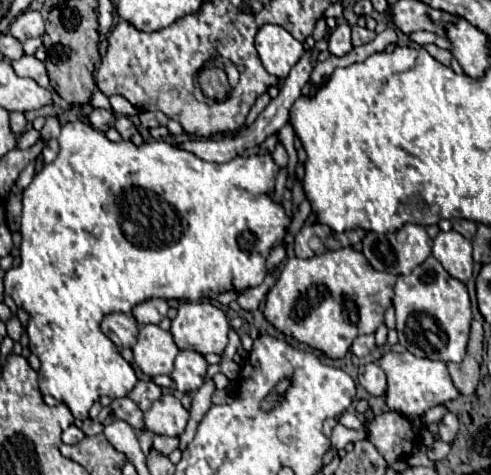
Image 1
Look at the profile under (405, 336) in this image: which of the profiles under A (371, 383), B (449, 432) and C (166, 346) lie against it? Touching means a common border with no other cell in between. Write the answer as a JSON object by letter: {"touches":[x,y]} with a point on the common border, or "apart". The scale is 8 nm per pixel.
{"A":"apart","B":"apart","C":"apart"}

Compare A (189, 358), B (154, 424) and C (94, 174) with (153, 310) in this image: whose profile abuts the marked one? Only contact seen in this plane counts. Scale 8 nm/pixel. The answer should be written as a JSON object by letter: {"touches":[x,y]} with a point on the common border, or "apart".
{"A":"apart","B":"apart","C":{"touches":[148,299]}}

